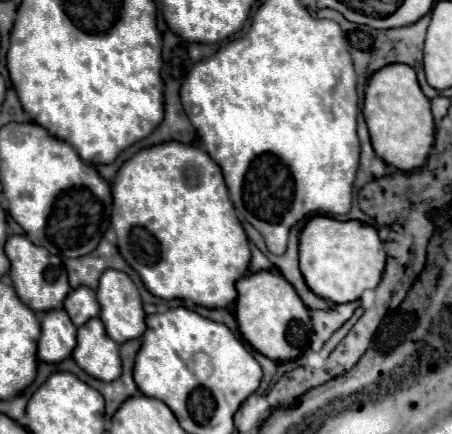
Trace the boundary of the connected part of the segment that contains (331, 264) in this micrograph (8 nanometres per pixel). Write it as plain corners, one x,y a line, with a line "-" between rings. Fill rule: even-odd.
316,215
302,229
299,238
299,267
308,289
332,303
350,303
360,299
366,289
380,283
386,263
386,251
374,227
360,221
336,221

